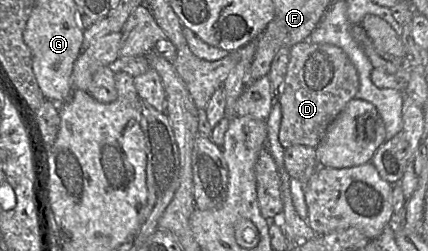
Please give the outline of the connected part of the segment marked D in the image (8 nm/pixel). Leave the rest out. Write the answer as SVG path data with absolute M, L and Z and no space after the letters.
M302 41L289 47L290 58L285 74L281 93L275 98L281 107L282 117L278 139L284 148L295 145L317 147L325 135L330 123L341 112L344 106L353 98L359 87L356 69L338 47L331 44Z

